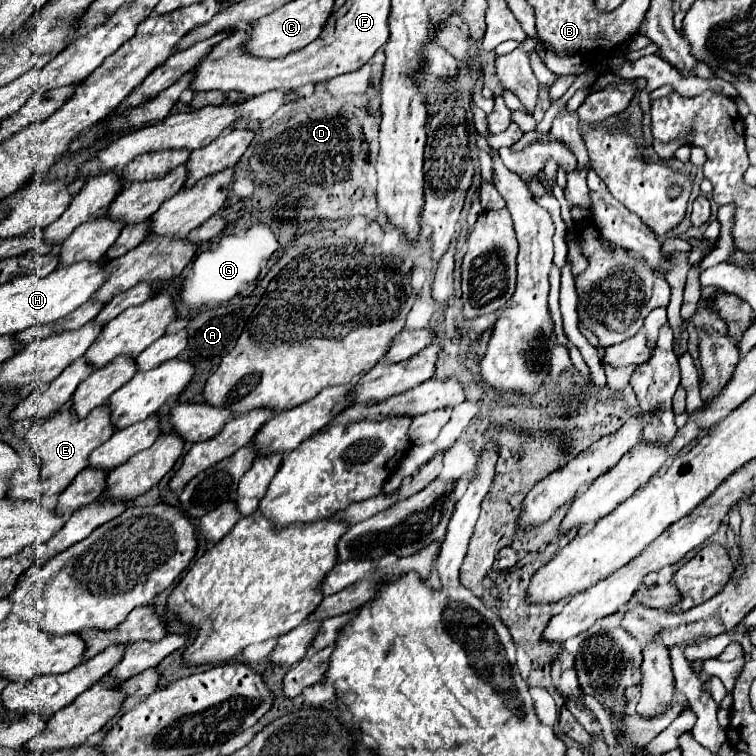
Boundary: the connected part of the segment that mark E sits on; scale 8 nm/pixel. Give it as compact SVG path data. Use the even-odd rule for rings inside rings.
M107 404L97 406L95 410L89 412L87 418L81 418L81 420L69 408L69 410L53 414L41 426L33 426L29 430L25 442L27 442L27 446L31 446L37 452L39 466L41 466L39 482L31 482L31 480L27 480L27 476L23 472L17 472L17 476L11 478L9 496L11 498L23 498L23 500L41 500L41 498L61 494L71 484L71 480L83 468L89 466L89 454L97 446L101 446L107 438L111 438L113 432L115 432L115 426L111 422L111 410Z

